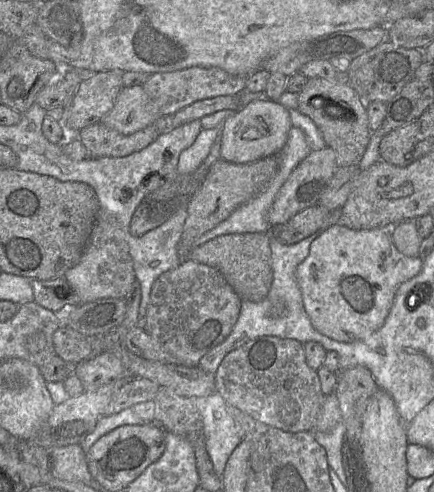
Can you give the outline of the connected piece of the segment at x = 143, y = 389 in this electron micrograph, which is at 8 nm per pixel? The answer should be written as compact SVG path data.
M134 378L128 381L113 397L103 416L117 414L136 404L154 401L160 387L146 378Z

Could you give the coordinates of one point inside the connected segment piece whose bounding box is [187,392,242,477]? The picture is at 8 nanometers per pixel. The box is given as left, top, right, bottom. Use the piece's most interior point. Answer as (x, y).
(222, 434)

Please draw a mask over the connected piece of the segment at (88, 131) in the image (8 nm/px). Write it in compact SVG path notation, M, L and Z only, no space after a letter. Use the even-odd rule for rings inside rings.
M98 122L73 134L85 147L89 158L124 157L151 144L158 136L152 124L130 135L123 135Z

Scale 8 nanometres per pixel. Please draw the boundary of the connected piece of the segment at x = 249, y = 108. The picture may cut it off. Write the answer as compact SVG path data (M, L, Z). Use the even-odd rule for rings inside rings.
M269 99L251 101L224 120L220 159L245 164L276 155L285 145L292 128L289 111Z

